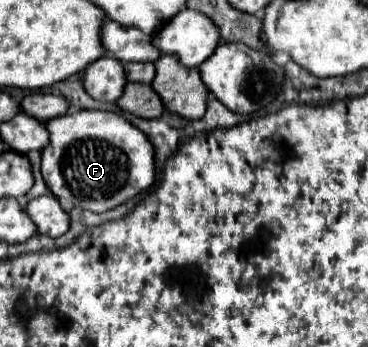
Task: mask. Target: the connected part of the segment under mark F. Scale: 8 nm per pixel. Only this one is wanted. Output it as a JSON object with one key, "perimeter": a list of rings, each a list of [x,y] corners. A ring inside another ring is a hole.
{"perimeter":[[[73,111],[63,117],[49,119],[45,127],[49,133],[49,143],[41,149],[41,173],[47,189],[59,201],[71,201],[79,209],[105,213],[151,187],[155,179],[151,143],[147,143],[147,137],[121,115],[109,111]]]}

